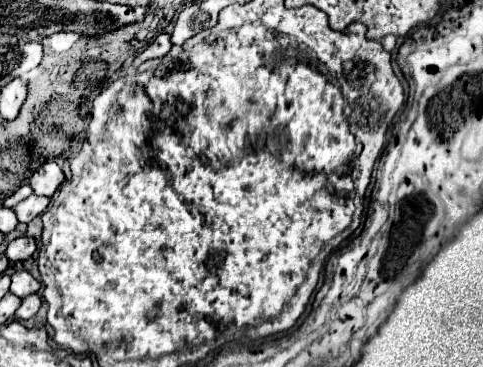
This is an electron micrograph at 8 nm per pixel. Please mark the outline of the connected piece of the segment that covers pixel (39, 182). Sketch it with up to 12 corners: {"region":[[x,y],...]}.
{"region":[[55,161],[43,163],[29,179],[35,195],[51,197],[63,183]]}

